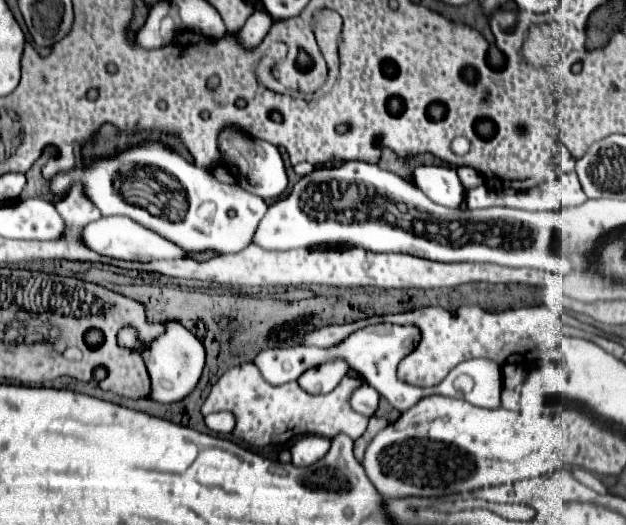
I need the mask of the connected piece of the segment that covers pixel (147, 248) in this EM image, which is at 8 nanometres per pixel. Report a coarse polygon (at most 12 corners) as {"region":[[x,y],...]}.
{"region":[[123,215],[83,229],[89,249],[125,261],[187,259],[173,241]]}

